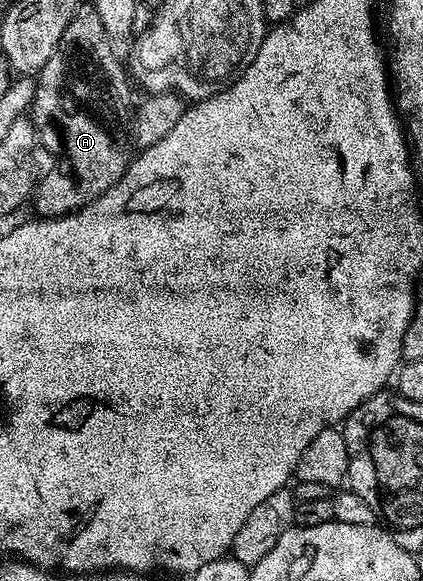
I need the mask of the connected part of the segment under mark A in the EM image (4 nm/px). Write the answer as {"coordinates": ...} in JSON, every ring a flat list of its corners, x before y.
{"coordinates":[[73,58,71,78,65,78,61,92,65,92,63,98,69,98,69,102,75,104,73,110,83,116,71,118,69,124,49,120,47,124,43,124,37,129,37,140,42,151,44,148,49,155,55,156,51,160,52,172,47,172,44,176,42,173,33,189,33,205,35,204,36,210,39,211,36,213,43,218,66,216,69,212,75,212,78,208,92,204,97,198,104,196,127,173,127,167,133,161,133,153,131,154,133,121,129,118,123,118,121,112,117,110,111,82,107,80,107,72,99,68,99,62,85,60,85,66,83,66,81,58]]}

